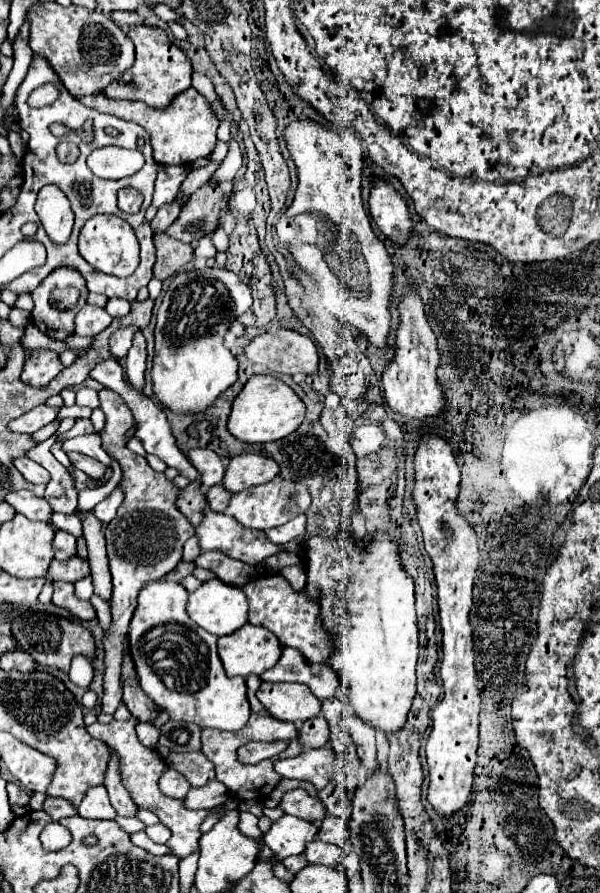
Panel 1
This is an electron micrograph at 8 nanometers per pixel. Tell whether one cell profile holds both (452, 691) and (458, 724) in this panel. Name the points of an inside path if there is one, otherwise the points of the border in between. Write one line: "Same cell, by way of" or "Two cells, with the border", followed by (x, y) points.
Same cell, by way of (452, 708)

